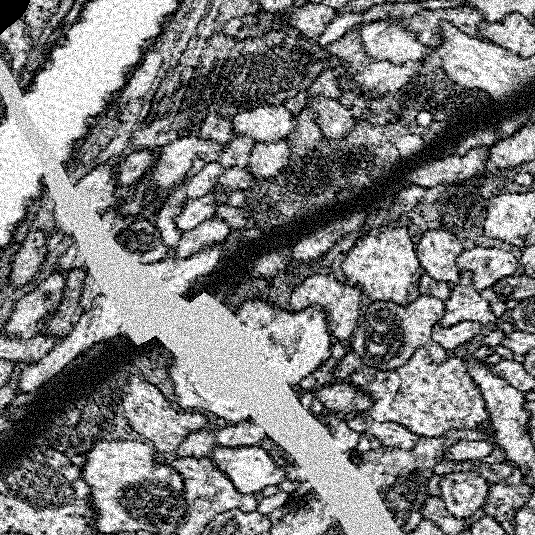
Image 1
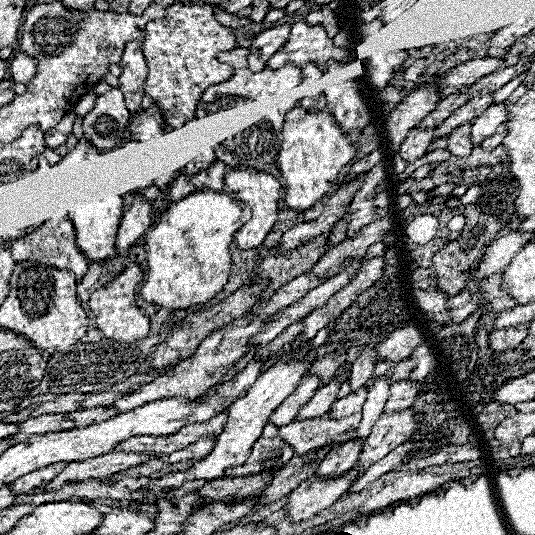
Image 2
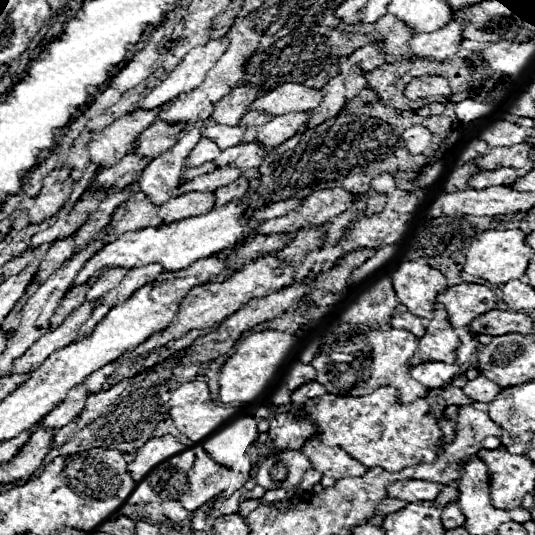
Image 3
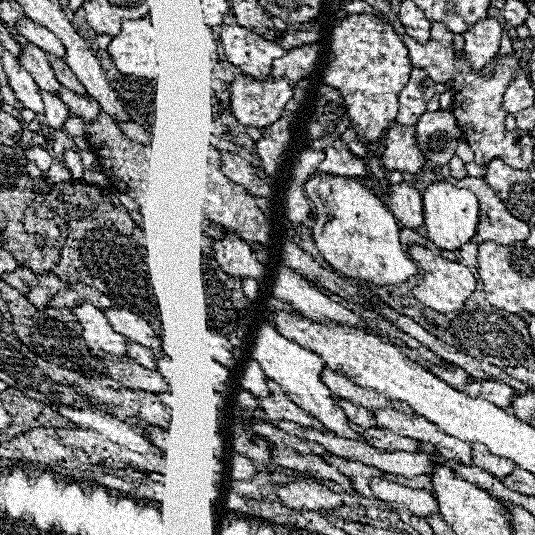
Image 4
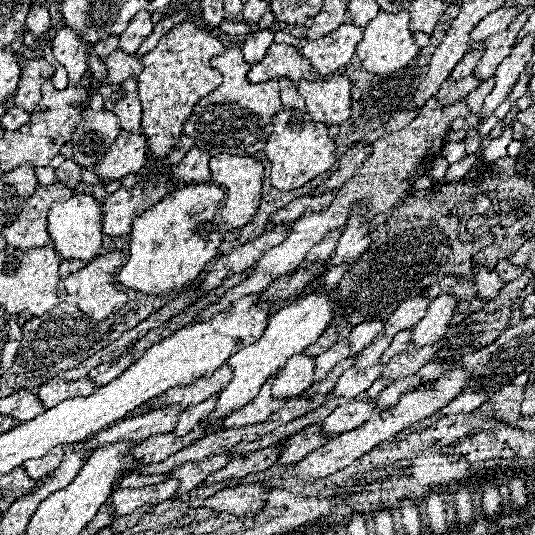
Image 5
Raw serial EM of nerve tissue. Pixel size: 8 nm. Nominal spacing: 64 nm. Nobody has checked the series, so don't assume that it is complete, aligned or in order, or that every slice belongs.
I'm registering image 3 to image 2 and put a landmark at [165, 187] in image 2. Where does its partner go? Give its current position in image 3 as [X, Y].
[271, 414]

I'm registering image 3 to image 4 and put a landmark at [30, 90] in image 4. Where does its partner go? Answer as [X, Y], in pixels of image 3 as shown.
[503, 135]

